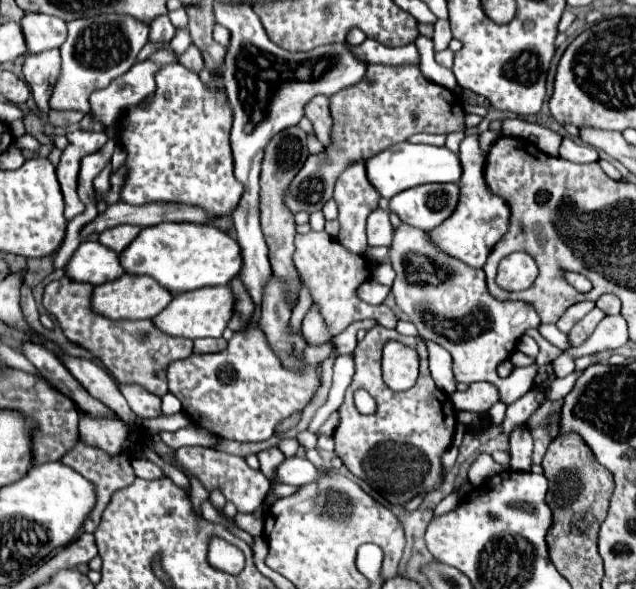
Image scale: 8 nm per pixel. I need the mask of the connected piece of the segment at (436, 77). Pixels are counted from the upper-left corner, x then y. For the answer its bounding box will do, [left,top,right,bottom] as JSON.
[415,35,457,90]

